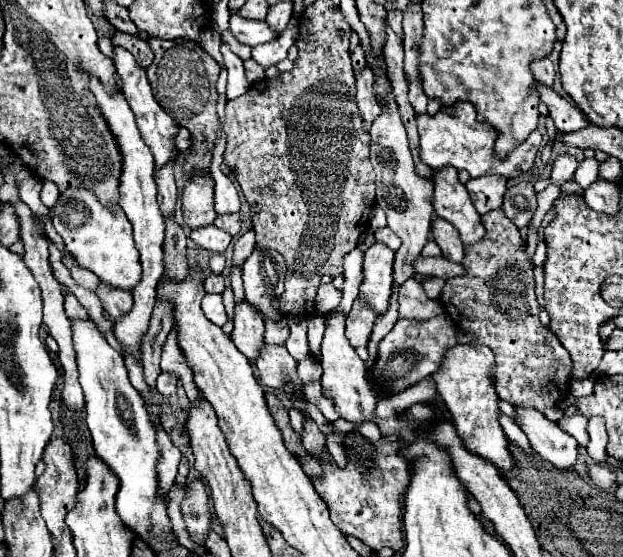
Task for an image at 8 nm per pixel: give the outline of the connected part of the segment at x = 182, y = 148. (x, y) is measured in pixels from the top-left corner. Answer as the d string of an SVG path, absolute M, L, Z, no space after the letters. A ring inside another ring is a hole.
M179 127L178 133L176 133L174 138L174 142L180 152L185 152L192 144L190 132L184 127Z

